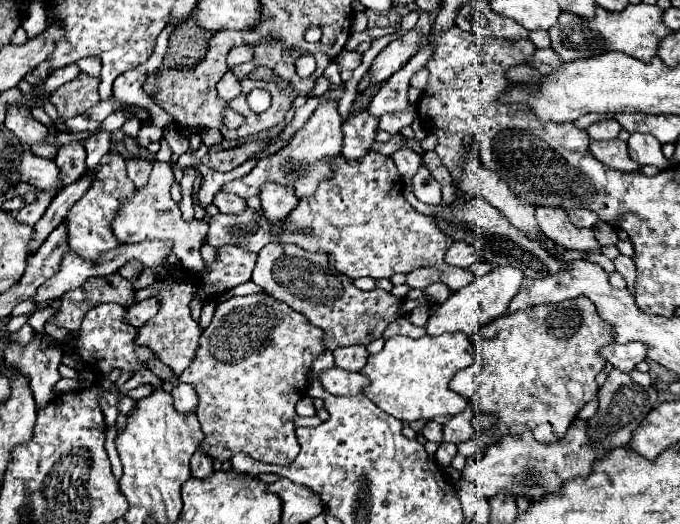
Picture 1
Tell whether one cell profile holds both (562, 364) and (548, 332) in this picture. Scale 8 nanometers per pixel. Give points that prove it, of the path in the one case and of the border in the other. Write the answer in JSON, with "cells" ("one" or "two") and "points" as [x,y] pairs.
{"cells":"one","points":[[556,348]]}

